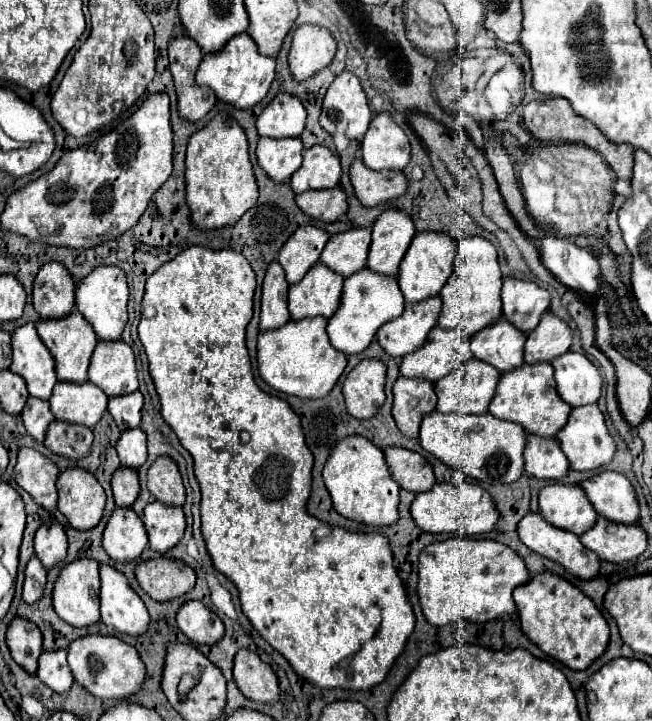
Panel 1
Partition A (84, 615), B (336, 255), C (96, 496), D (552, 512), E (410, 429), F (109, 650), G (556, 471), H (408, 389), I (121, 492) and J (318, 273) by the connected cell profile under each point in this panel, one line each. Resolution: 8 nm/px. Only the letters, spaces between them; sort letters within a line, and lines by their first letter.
A
B
C
D
E H
F
G
I
J

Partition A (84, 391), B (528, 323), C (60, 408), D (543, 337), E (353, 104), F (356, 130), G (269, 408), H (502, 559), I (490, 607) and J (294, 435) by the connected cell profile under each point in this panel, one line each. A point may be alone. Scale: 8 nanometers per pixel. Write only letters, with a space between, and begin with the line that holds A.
A C
B
D
E F
G J
H I

